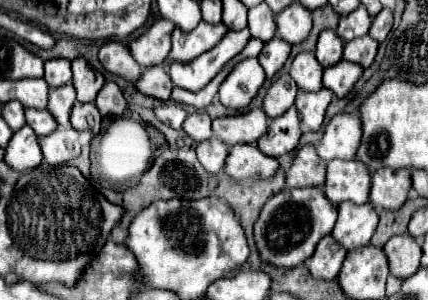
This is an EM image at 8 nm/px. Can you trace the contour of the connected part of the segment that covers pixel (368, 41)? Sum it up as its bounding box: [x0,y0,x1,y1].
[344,36,378,68]

